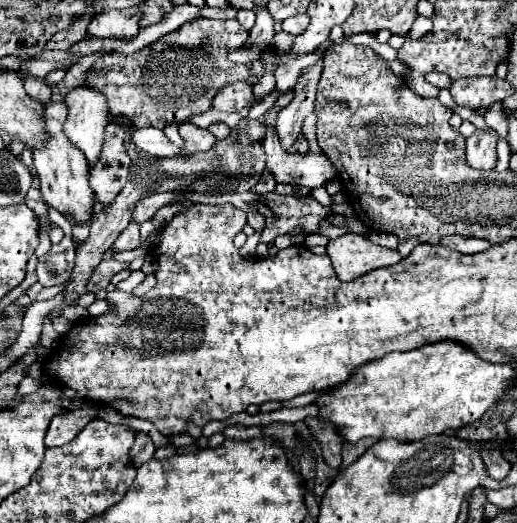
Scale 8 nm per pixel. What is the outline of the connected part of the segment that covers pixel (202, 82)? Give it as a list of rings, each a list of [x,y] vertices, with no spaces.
[[[199,18],[193,22],[187,22],[183,28],[159,38],[157,42],[145,46],[143,50],[131,54],[129,58],[99,58],[95,66],[87,70],[85,86],[91,86],[95,92],[103,94],[107,98],[107,108],[115,116],[127,116],[133,120],[135,128],[145,128],[145,126],[155,126],[163,128],[169,122],[185,122],[193,114],[201,114],[211,110],[211,98],[227,84],[237,82],[237,80],[247,80],[249,74],[263,76],[263,62],[255,62],[253,68],[233,64],[227,60],[227,52],[243,46],[247,40],[249,32],[241,28],[237,20],[207,20]]]

